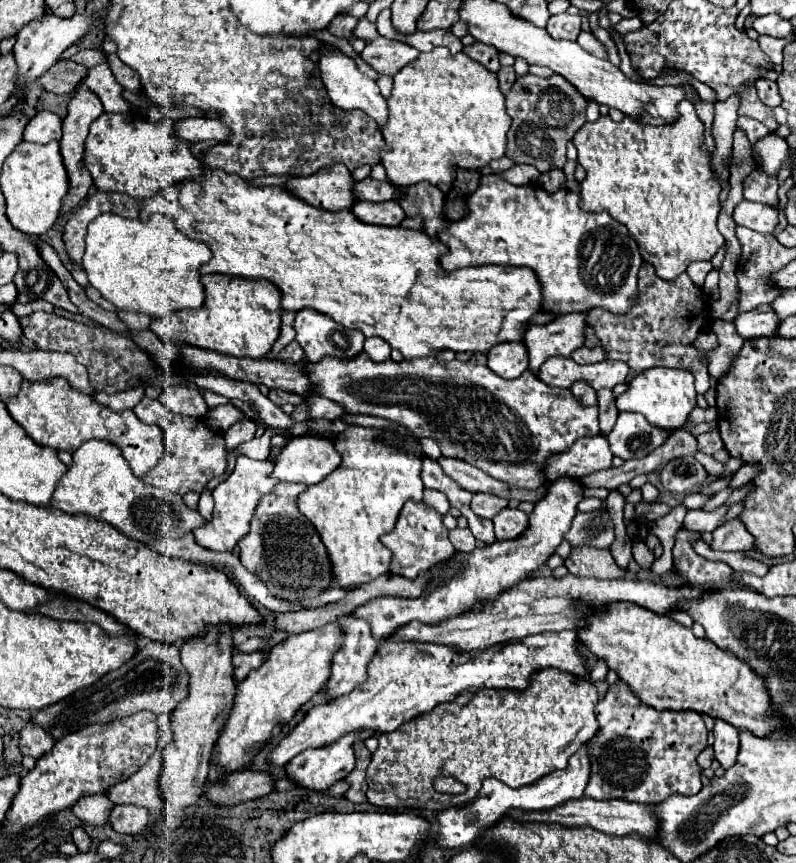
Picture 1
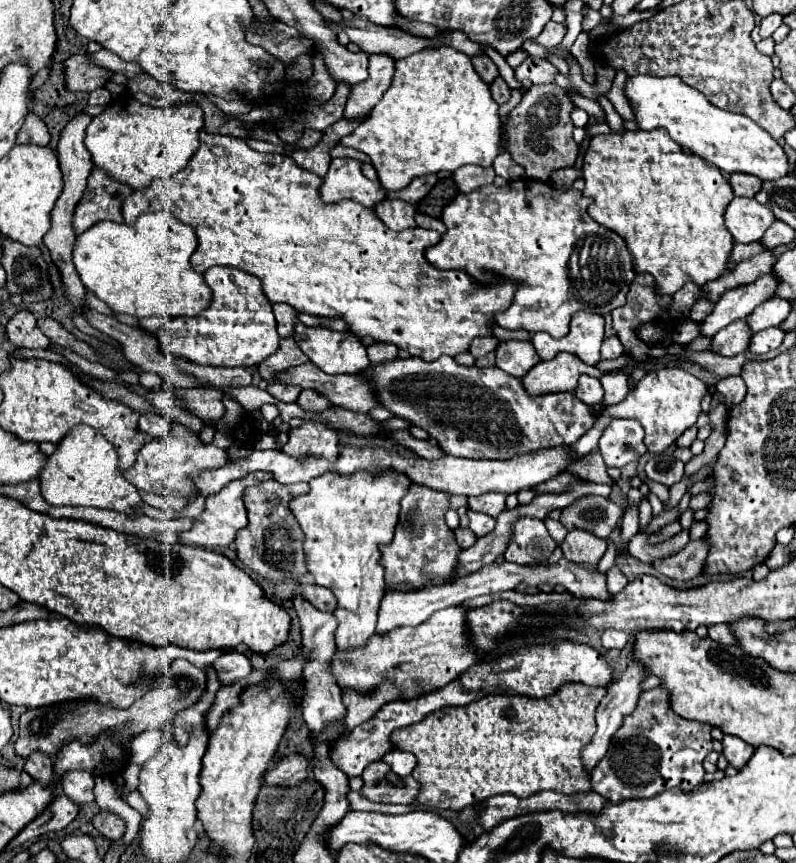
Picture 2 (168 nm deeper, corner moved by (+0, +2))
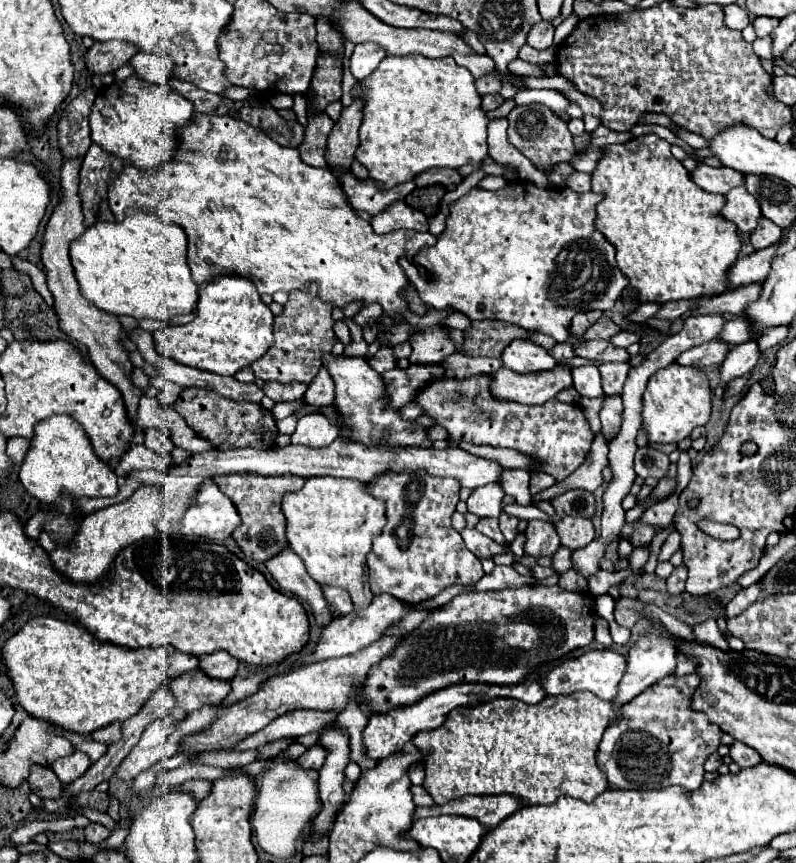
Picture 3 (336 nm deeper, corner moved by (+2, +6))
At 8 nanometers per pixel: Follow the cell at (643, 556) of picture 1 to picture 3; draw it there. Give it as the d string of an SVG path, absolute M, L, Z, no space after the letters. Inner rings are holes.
M679 566L673 570L673 574L667 578L667 592L677 596L685 590L685 580L687 580L687 570L685 566Z

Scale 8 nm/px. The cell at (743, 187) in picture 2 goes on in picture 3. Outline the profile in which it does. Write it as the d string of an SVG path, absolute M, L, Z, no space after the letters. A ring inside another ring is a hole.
M697 164L697 168L691 172L693 182L711 192L711 194L727 194L735 186L743 186L743 174L729 168L713 168L707 164Z

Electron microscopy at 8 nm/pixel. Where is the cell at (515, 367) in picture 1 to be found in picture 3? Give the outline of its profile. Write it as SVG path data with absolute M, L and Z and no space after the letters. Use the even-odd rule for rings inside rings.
M515 340L505 348L503 356L503 366L515 372L541 372L541 370L553 370L557 362L553 356L541 348L539 344L531 340Z

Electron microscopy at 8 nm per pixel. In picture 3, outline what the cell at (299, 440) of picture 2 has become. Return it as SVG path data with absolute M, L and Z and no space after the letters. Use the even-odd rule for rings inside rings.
M305 414L299 418L297 430L293 432L291 440L293 444L303 446L329 446L339 436L339 428L331 424L331 420L325 414Z

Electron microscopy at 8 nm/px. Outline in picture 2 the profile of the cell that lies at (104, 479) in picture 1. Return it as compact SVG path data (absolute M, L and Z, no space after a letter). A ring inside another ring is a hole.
M91 426L73 428L59 444L53 456L49 456L41 478L41 494L53 506L93 506L123 512L131 518L143 516L143 498L137 488L123 478L117 466L117 450L103 434Z

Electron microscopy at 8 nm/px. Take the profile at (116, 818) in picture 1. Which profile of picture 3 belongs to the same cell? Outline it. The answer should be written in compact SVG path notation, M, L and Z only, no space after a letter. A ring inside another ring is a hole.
M93 822L93 824L89 824L85 828L85 840L91 842L91 844L101 844L107 838L109 838L109 830L105 826L101 826L101 824Z

